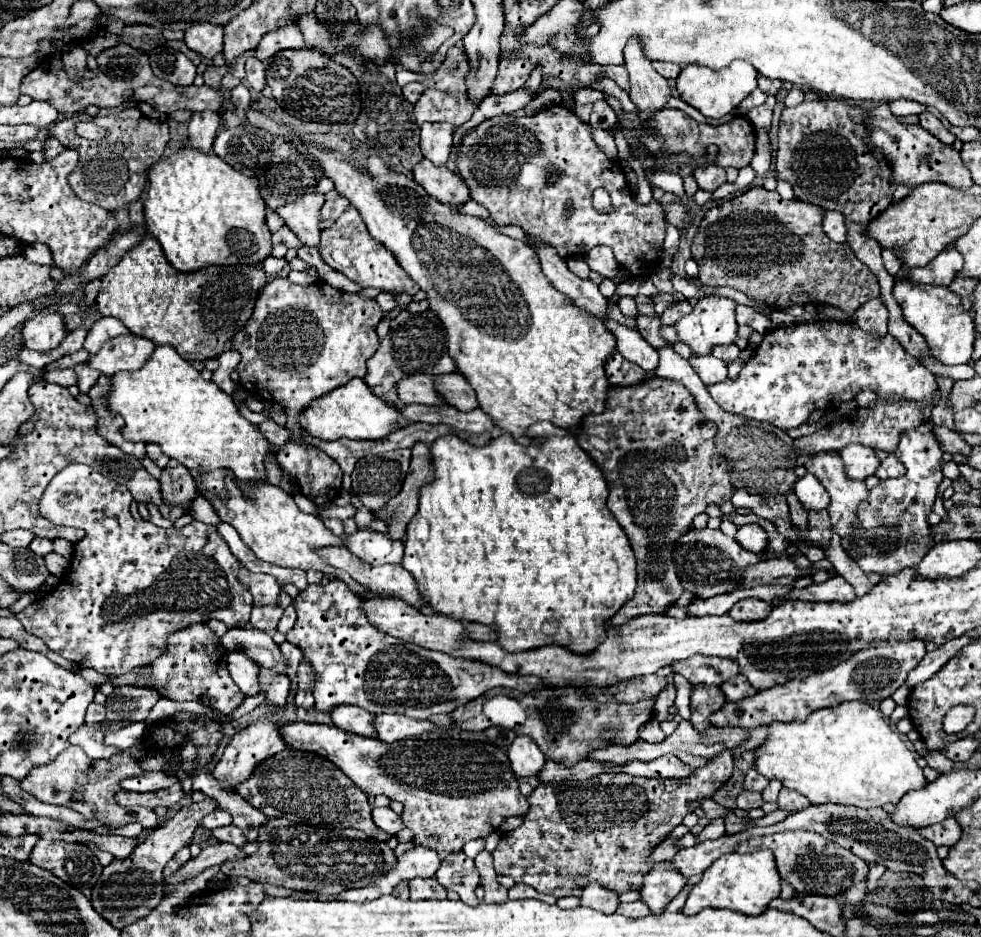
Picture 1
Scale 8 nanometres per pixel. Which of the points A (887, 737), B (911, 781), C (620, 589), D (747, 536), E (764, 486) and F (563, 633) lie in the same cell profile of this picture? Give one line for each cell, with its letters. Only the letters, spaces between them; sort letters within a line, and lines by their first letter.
A B
C F
D
E

